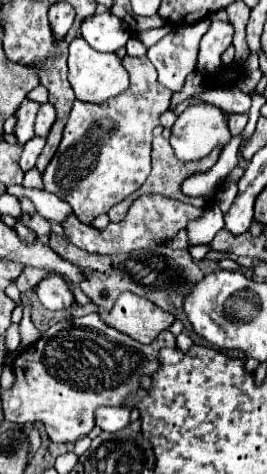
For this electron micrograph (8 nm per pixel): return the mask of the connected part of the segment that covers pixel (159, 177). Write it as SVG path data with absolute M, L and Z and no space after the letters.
M155 137L153 139L153 161L151 161L151 165L153 165L153 169L151 169L151 175L147 177L147 181L129 197L129 199L125 199L125 201L121 201L121 203L117 203L107 215L109 215L109 219L111 221L121 221L123 217L125 217L125 213L127 213L127 209L129 209L129 205L137 199L137 197L141 197L141 195L145 195L145 193L161 193L161 195L165 195L165 197L171 197L171 199L177 199L177 201L183 201L183 203L189 203L189 205L195 205L195 207L205 207L207 205L207 201L205 199L199 199L199 197L187 197L187 195L183 195L181 193L181 183L187 179L187 177L191 177L191 175L195 175L195 173L201 173L201 171L209 171L215 163L217 163L217 157L219 157L219 153L221 153L221 147L217 149L215 147L215 151L211 151L207 157L203 157L201 161L191 161L191 163L183 163L183 161L179 161L175 155L173 155L173 149L171 149L171 145L169 145L169 141L167 139L163 139L163 137Z

